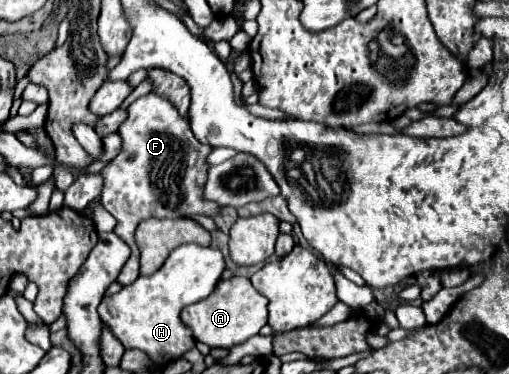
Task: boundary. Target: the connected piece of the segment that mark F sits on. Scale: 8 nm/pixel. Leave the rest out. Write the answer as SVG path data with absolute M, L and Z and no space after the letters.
M156 94L138 98L128 106L128 120L118 134L124 140L122 152L102 170L102 206L118 220L116 234L126 240L132 254L118 274L116 282L122 286L132 284L140 276L140 252L134 240L134 232L142 220L148 218L184 218L194 214L212 216L220 208L202 200L202 184L208 174L206 156L212 148L198 144L190 132L186 118L178 114L174 104Z

